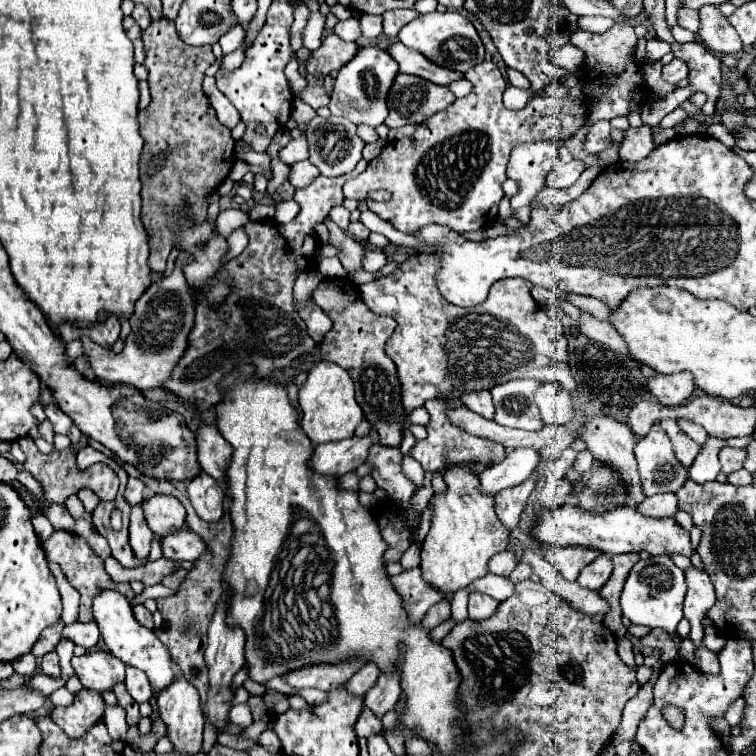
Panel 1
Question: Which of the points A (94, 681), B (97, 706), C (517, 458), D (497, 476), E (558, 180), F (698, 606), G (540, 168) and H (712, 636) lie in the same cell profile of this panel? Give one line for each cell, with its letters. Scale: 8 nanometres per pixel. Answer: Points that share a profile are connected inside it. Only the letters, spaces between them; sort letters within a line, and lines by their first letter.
A
B
C D
E
F
G
H

